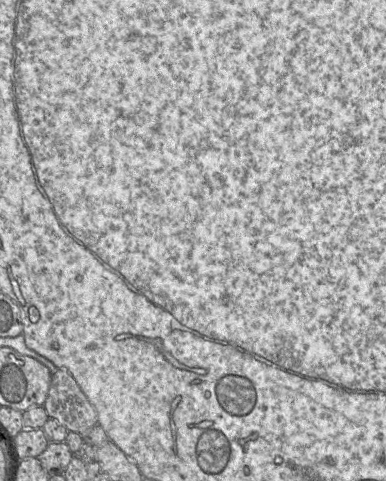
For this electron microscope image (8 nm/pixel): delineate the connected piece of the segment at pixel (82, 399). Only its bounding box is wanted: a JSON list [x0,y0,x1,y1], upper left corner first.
[44,368,98,433]

